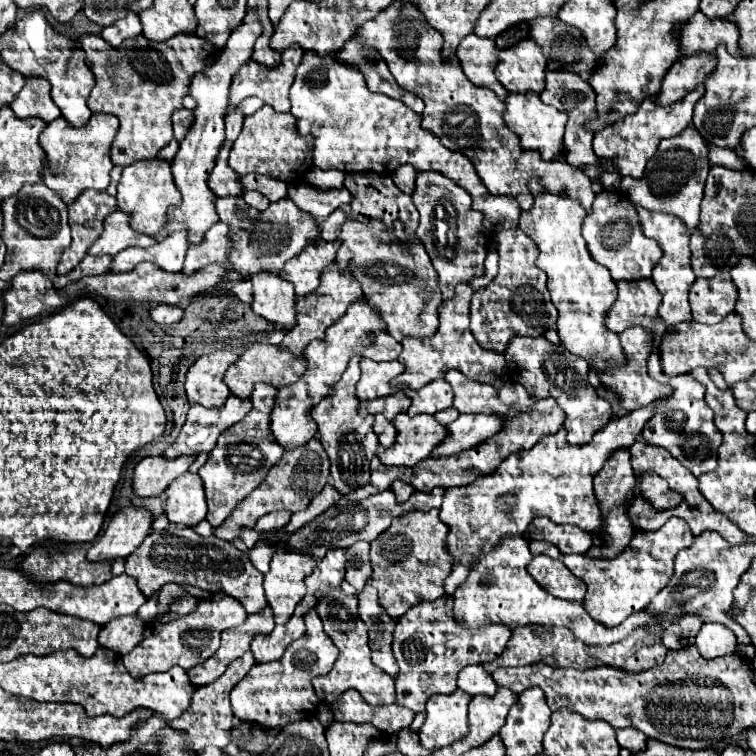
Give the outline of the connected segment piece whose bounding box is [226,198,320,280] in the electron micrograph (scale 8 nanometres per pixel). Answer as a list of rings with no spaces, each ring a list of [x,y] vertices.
[[[282,198],[278,202],[272,202],[264,212],[260,212],[258,220],[248,230],[232,228],[228,236],[230,250],[226,262],[232,264],[236,272],[240,272],[242,280],[246,280],[246,276],[252,276],[260,270],[280,272],[286,260],[290,260],[292,256],[296,256],[296,252],[312,244],[312,240],[320,238],[320,226],[312,214],[300,210],[292,200]]]

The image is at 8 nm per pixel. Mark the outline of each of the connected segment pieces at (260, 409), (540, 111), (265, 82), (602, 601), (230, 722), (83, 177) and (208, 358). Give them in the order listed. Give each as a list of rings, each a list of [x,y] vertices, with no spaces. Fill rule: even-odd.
[[[260,382],[256,384],[250,400],[254,410],[250,410],[244,420],[240,420],[240,424],[234,424],[220,436],[216,448],[208,456],[208,462],[198,470],[204,482],[208,502],[206,520],[212,524],[212,528],[218,528],[234,512],[240,500],[244,500],[248,492],[256,490],[264,482],[268,470],[278,464],[284,454],[284,446],[276,442],[270,430],[270,414],[276,404],[276,388],[270,388],[270,384]]]
[[[526,92],[526,94],[510,94],[506,100],[506,112],[504,112],[504,122],[512,132],[520,136],[520,146],[524,150],[538,150],[544,160],[564,160],[566,150],[564,150],[564,126],[568,122],[568,114],[556,110],[554,106],[548,106],[540,100],[536,92]]]
[[[284,52],[280,64],[274,68],[262,66],[254,60],[246,62],[232,80],[232,98],[230,110],[248,96],[258,96],[266,104],[270,104],[276,112],[288,112],[290,100],[288,90],[294,82],[296,66],[300,64],[304,52]]]
[[[670,518],[662,528],[654,532],[636,532],[630,544],[616,558],[590,558],[586,554],[564,554],[566,568],[580,576],[586,586],[584,606],[588,614],[604,626],[618,626],[630,616],[650,604],[650,600],[668,584],[674,568],[674,556],[678,550],[688,548],[694,540],[688,524],[682,518]]]
[[[252,652],[236,658],[218,680],[214,680],[208,686],[198,688],[196,696],[194,696],[194,700],[190,704],[190,708],[180,718],[172,720],[172,728],[180,728],[180,730],[186,732],[186,744],[188,744],[188,748],[200,750],[200,748],[206,748],[206,746],[218,746],[218,748],[228,746],[228,742],[230,742],[230,728],[234,726],[234,714],[230,710],[228,694],[234,688],[234,684],[238,680],[242,680],[250,672],[250,668],[254,666],[254,662],[256,660],[254,660]]]
[[[92,114],[90,122],[82,128],[74,128],[68,124],[62,116],[52,120],[46,130],[40,134],[40,146],[46,152],[48,158],[48,168],[42,172],[44,184],[60,194],[64,204],[76,202],[76,198],[88,190],[94,188],[98,192],[108,188],[110,178],[106,174],[112,170],[112,160],[110,160],[110,148],[112,140],[118,130],[118,120],[112,114]]]
[[[216,350],[196,358],[186,374],[186,394],[194,404],[204,404],[208,408],[222,406],[230,396],[228,386],[224,384],[224,372],[238,358],[232,350]]]

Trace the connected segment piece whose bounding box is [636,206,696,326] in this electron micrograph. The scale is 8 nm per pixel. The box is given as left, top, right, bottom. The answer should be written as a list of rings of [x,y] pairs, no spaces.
[[[636,206],[640,212],[640,224],[644,228],[644,234],[652,240],[656,240],[660,244],[660,248],[664,250],[662,260],[658,262],[658,266],[652,272],[652,280],[658,288],[658,292],[662,294],[662,302],[658,308],[658,314],[662,320],[668,320],[668,326],[678,324],[678,322],[688,322],[692,320],[690,314],[690,306],[688,306],[688,290],[692,286],[692,282],[696,280],[692,268],[690,268],[690,248],[688,248],[688,234],[684,232],[684,224],[680,224],[680,220],[676,220],[676,216],[668,216],[662,212],[648,212],[640,206]]]

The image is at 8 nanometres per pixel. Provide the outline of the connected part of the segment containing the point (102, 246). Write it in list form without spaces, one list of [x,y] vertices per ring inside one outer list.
[[[116,210],[114,214],[110,214],[104,220],[104,232],[100,234],[100,238],[94,242],[90,254],[94,256],[102,256],[102,254],[110,254],[116,256],[120,250],[128,248],[128,246],[140,246],[140,248],[148,248],[154,246],[156,240],[152,236],[140,234],[130,226],[130,216],[122,210]]]

